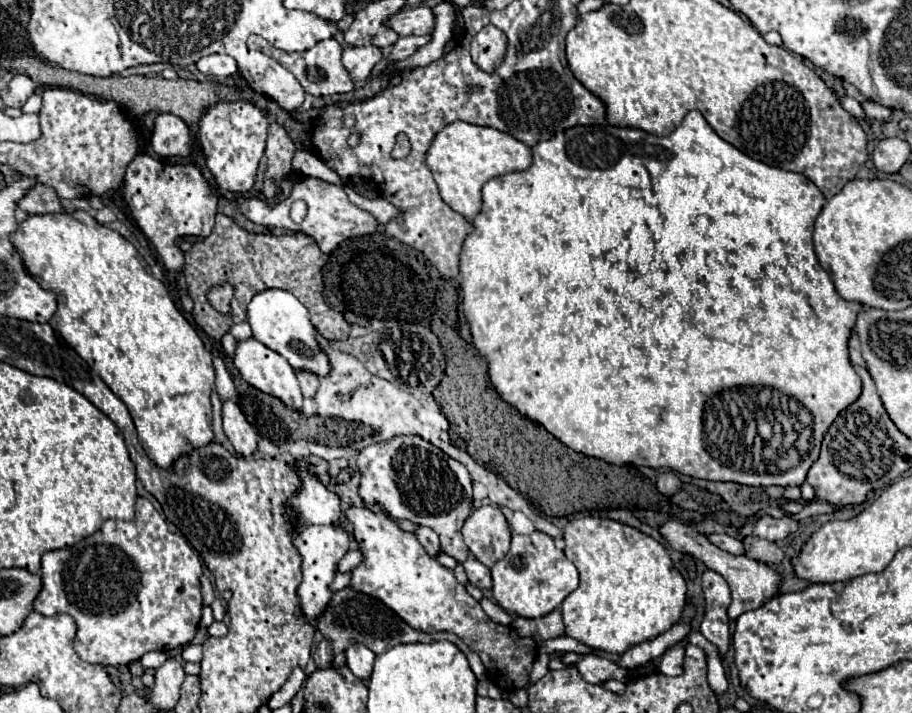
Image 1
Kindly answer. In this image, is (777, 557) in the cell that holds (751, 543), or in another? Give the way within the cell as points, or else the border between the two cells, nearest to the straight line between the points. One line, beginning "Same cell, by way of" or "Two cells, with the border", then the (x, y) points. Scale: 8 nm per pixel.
Same cell, by way of (764, 549)

